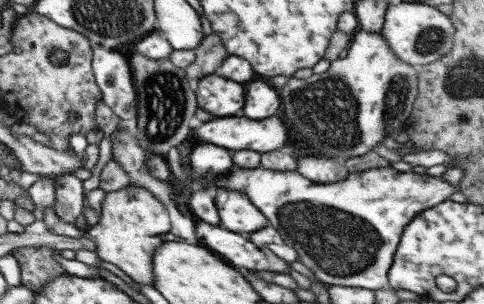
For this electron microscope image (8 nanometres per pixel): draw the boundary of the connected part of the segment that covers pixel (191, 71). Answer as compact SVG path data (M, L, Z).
M214 33L204 36L193 51L194 60L186 67L186 76L192 84L198 78L213 73L227 56L223 44Z

